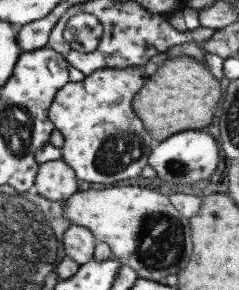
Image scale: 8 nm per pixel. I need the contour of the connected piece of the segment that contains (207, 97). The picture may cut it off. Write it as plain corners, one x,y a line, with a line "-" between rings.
180,56
168,59
164,66
148,77
144,88
135,94
132,109
144,123
144,129
158,143
180,130
206,130
218,110
220,98
222,86
215,74
198,61

